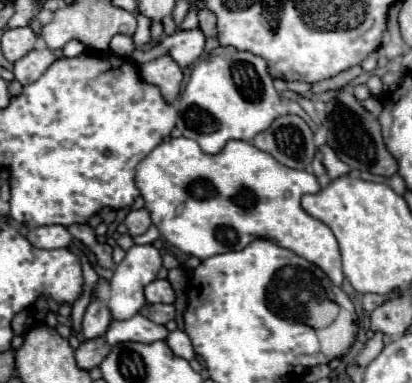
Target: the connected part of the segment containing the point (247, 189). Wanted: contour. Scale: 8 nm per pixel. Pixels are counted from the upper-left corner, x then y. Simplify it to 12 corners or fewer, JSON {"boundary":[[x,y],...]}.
{"boundary":[[165,140],[137,164],[151,220],[205,260],[275,240],[345,278],[321,190],[245,140]]}

